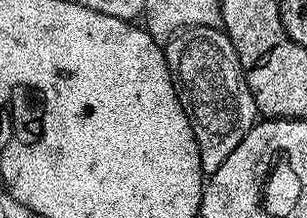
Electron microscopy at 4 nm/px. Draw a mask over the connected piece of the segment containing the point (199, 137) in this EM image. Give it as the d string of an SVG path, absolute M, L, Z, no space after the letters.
M190 27L167 40L164 56L168 58L176 92L194 129L204 174L212 175L238 149L242 137L246 137L258 119L256 102L246 85L238 53L220 27Z

